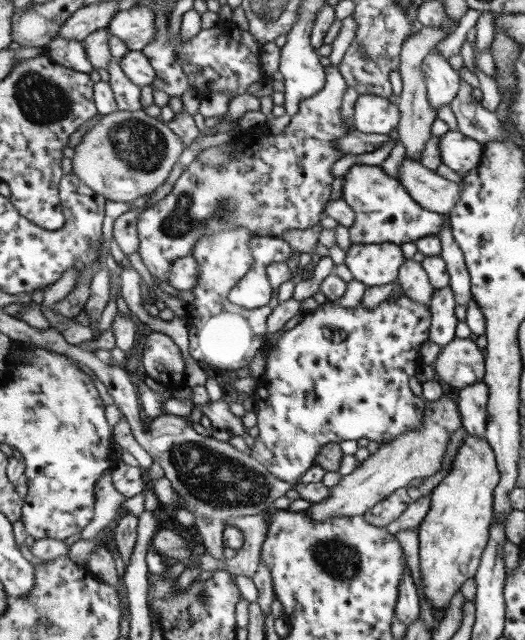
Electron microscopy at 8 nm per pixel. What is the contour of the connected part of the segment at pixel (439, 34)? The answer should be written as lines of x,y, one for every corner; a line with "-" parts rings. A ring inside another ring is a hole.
421,26
415,35
410,35
404,42
399,54
398,74
402,81
402,90
400,91
398,109
398,122
396,125
398,140
405,146
404,157
414,159
419,162
419,153
423,145
430,137
430,127
436,118
435,110
429,107
427,101
426,87
423,74
420,70
422,59
430,53
430,49
440,42
450,29
442,27

